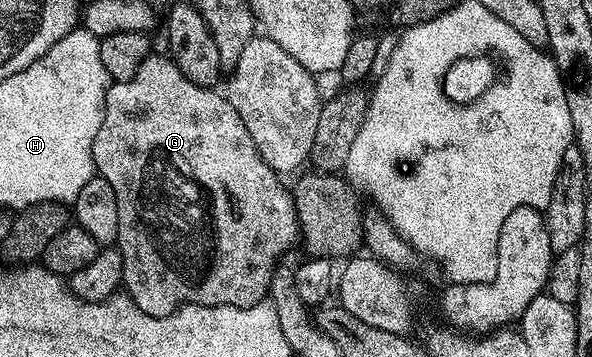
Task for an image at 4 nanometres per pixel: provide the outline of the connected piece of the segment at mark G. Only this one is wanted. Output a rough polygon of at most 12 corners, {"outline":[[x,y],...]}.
{"outline":[[148,54],[93,140],[122,289],[252,306],[299,234],[218,89]]}

